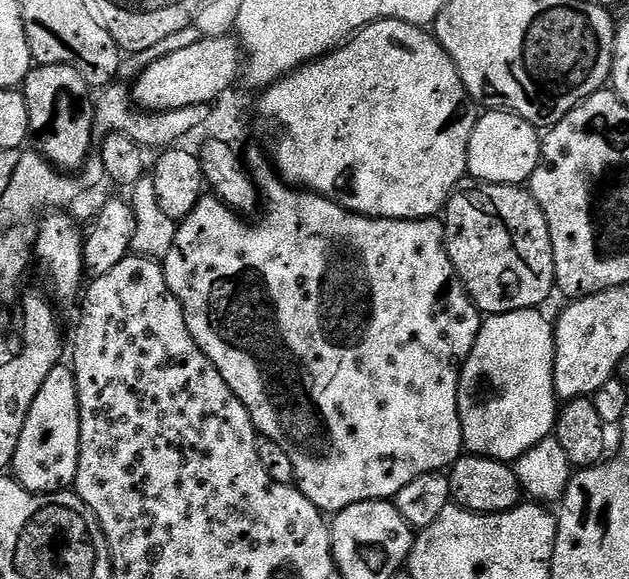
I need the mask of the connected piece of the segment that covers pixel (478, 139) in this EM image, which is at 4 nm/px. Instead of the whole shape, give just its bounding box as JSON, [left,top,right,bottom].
[466,110,542,184]

